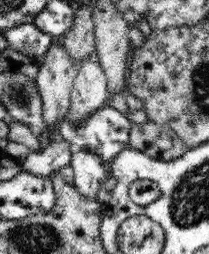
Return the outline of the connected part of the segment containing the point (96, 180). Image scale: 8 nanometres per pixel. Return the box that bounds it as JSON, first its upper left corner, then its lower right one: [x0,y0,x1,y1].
[70,149,110,200]

